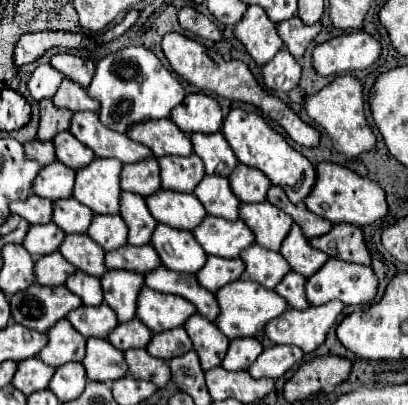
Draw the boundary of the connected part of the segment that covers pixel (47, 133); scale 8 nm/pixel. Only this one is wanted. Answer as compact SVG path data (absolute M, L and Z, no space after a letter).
M43 99L39 101L39 111L41 111L41 121L37 131L39 141L51 141L59 131L69 129L71 115L73 115L69 109L59 109L53 105L51 99Z

